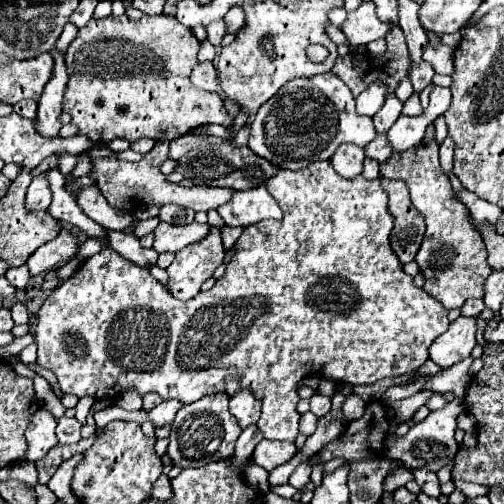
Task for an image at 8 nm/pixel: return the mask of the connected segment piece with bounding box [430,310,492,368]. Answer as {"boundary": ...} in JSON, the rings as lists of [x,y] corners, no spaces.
{"boundary":[[[484,310],[478,318],[460,316],[454,320],[444,334],[440,334],[430,346],[430,360],[434,360],[440,368],[448,368],[472,354],[476,348],[476,330],[478,320],[490,318],[490,310]]]}

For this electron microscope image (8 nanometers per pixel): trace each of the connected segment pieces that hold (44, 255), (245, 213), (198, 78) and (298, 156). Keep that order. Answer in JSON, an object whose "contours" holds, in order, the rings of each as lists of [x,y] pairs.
{"contours":[[[[60,230],[60,234],[54,240],[42,244],[42,248],[38,248],[38,252],[34,252],[26,264],[30,268],[30,274],[36,276],[52,268],[58,268],[62,262],[66,264],[70,258],[76,256],[76,252],[78,252],[76,236],[66,230]]],[[[264,186],[234,192],[232,198],[218,208],[218,214],[228,226],[250,226],[268,218],[282,218],[278,202],[270,196],[270,192]]],[[[202,62],[192,70],[192,84],[200,90],[218,92],[218,72],[214,62]]],[[[328,72],[312,78],[294,78],[286,86],[282,86],[280,92],[274,94],[266,104],[262,104],[250,126],[248,148],[278,168],[302,170],[316,160],[330,160],[340,144],[350,142],[356,146],[366,146],[374,138],[376,138],[376,132],[372,126],[372,118],[360,116],[356,112],[354,96],[350,88],[334,72]]]]}

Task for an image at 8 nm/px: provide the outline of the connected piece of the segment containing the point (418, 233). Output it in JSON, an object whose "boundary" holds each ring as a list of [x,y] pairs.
{"boundary":[[[379,176],[382,188],[388,194],[388,210],[394,216],[394,228],[390,234],[392,250],[398,254],[402,264],[408,264],[414,260],[422,236],[424,236],[424,220],[418,212],[414,212],[414,206],[410,204],[406,184],[398,180],[388,180]]]}

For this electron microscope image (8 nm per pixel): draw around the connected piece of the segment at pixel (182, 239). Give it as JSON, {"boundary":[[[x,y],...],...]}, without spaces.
{"boundary":[[[160,222],[154,230],[154,250],[156,252],[178,252],[180,248],[198,242],[206,236],[208,224],[188,224],[188,226],[172,226]]]}

